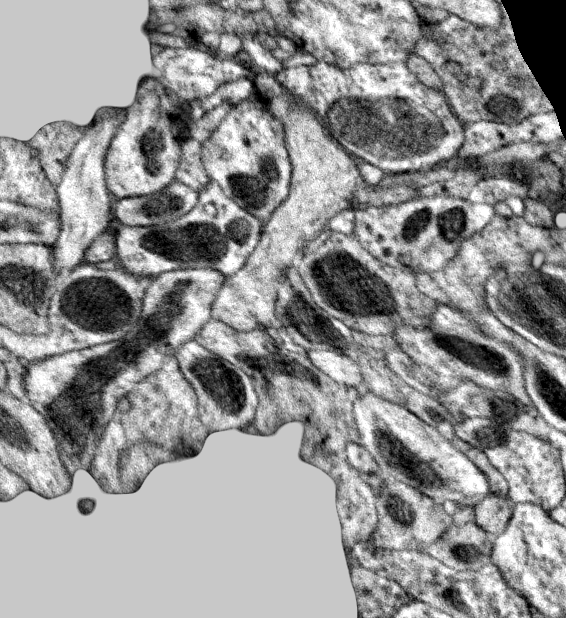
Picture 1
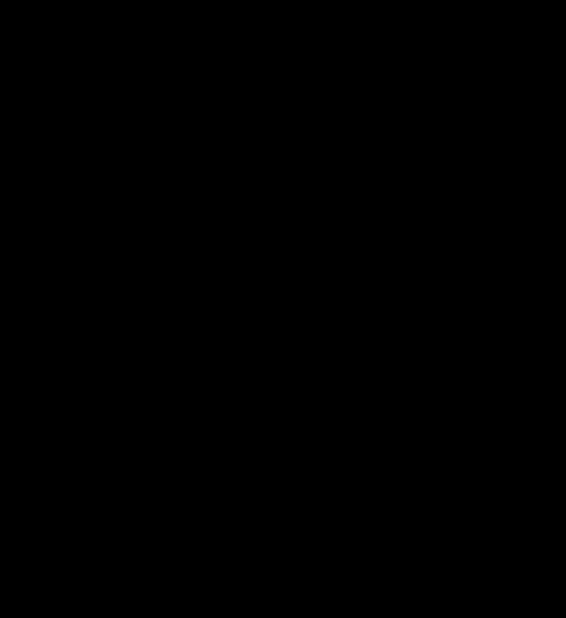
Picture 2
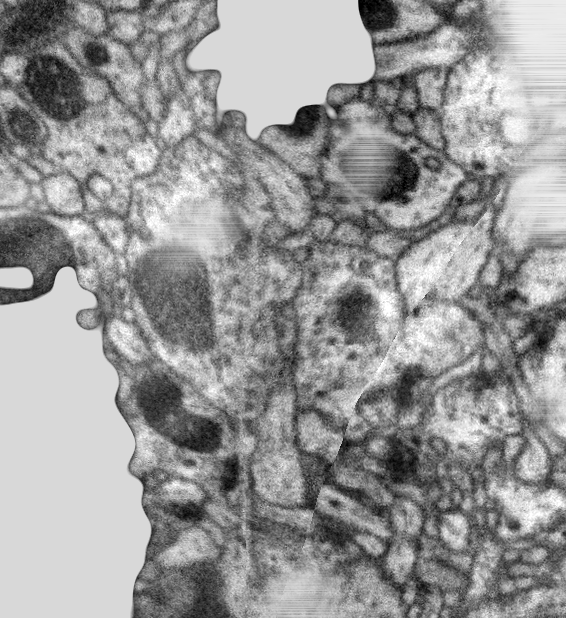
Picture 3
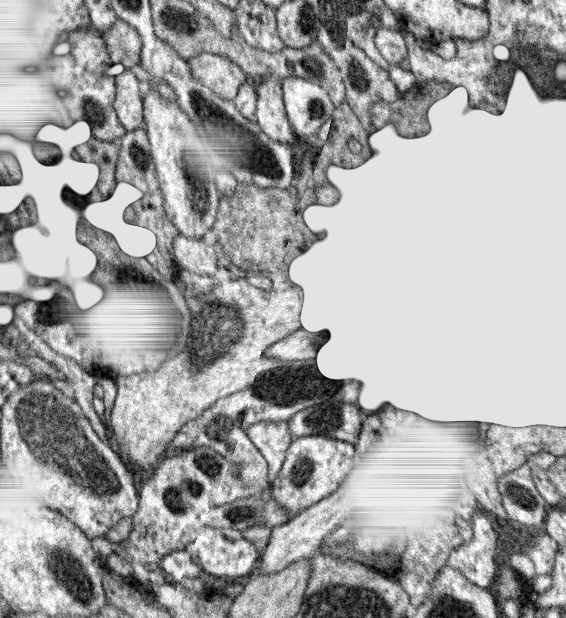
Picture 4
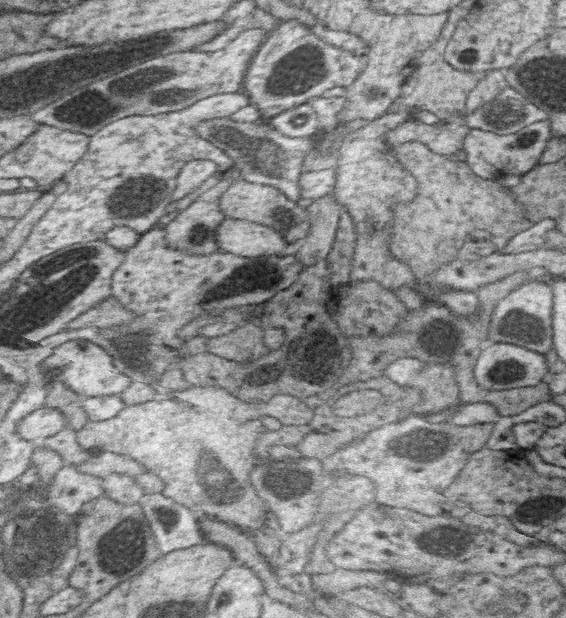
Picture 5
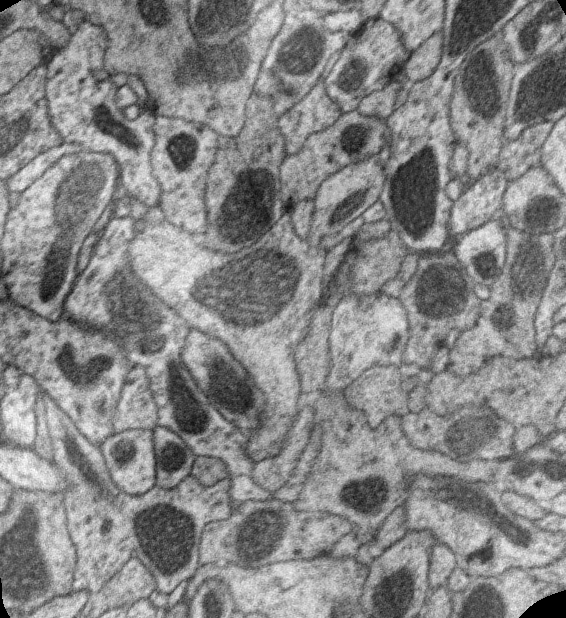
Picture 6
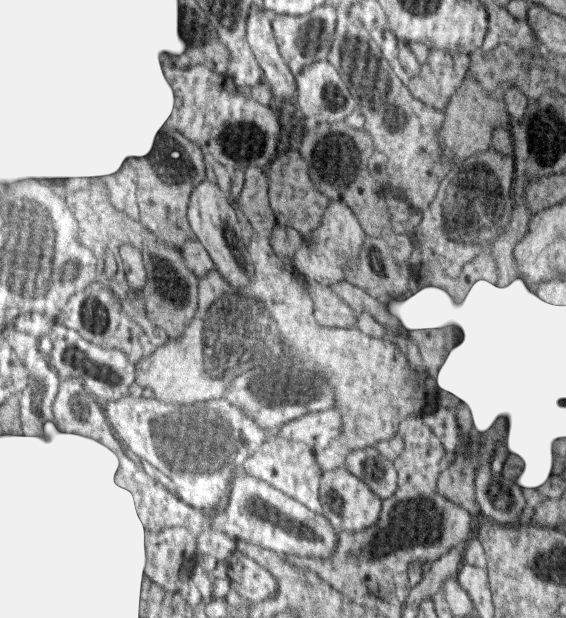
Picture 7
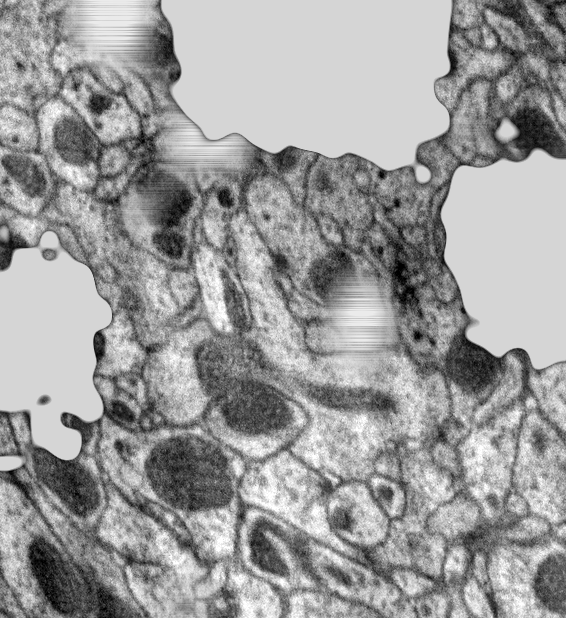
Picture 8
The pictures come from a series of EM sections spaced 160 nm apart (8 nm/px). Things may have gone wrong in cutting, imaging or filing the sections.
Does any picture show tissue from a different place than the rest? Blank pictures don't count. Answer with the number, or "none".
3

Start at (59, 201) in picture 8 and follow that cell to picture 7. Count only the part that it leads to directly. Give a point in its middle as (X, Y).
(170, 295)

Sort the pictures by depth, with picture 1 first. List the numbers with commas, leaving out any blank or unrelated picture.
1, 4, 6, 7, 8, 5

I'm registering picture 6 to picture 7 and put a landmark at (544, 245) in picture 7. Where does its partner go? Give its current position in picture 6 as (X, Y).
(472, 511)

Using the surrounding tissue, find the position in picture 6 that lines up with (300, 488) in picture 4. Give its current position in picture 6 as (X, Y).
(102, 461)

